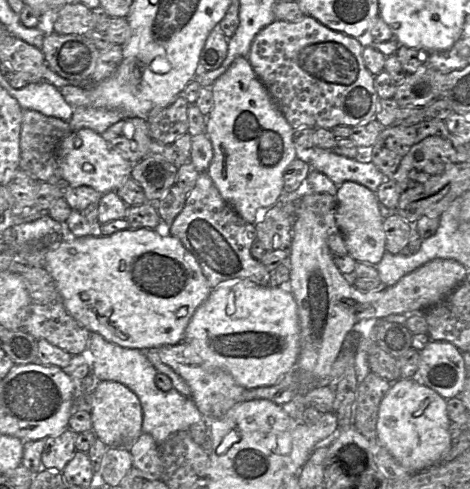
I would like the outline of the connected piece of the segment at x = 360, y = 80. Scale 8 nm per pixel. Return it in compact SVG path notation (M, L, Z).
M305 14L297 22L275 20L263 28L255 36L247 57L294 130L302 127L332 129L338 125L353 127L375 118L379 96L375 89L375 76L365 66L363 50L359 39L332 30Z

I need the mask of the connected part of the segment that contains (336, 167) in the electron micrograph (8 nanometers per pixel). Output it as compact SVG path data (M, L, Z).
M314 147L301 151L298 158L307 162L311 169L325 174L337 186L353 181L376 193L378 187L389 179L370 161L369 150L359 148L359 155L351 159L332 150Z

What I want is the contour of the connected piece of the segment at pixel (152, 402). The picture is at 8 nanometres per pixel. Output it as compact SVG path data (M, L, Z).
M91 332L87 355L96 381L120 382L138 397L142 408L142 432L150 434L157 445L178 431L188 430L193 424L205 422L191 398L183 396L174 388L165 392L156 386L157 370L148 361L145 351L121 347L108 342L100 334Z

